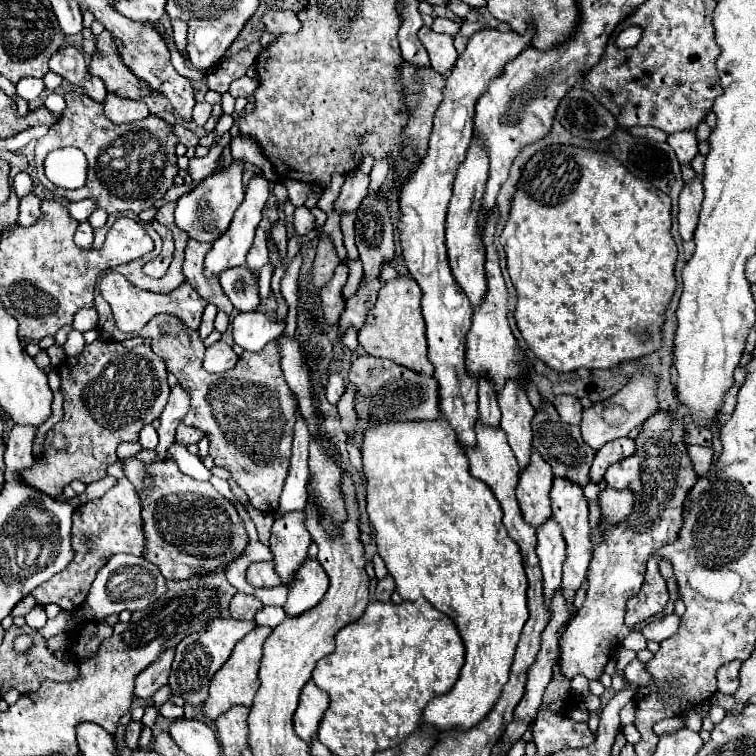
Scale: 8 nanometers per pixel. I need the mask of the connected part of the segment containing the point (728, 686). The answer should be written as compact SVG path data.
M727 662L717 670L717 692L733 694L735 686L739 686L739 668L741 662Z

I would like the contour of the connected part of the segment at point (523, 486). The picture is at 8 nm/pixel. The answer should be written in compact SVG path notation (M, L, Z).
M531 450L531 462L527 470L519 474L517 500L525 522L529 522L533 528L543 524L551 516L551 500L547 498L547 494L551 492L551 482L551 466L547 466L537 450Z

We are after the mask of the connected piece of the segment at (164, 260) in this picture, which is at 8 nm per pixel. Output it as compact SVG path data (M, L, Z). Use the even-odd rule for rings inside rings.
M171 236L171 240L163 240L163 252L161 252L161 256L157 256L151 262L147 262L143 266L143 272L147 276L151 276L151 278L161 278L167 272L167 268L171 264L171 258L173 258L173 236Z

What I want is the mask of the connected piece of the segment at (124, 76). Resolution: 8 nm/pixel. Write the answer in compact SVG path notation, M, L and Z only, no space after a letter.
M107 30L95 36L95 54L89 62L89 74L101 78L105 82L107 92L121 98L135 100L139 96L147 96L153 92L149 84L137 80L137 76L129 68L125 68L117 52L117 46L111 34L107 34Z

